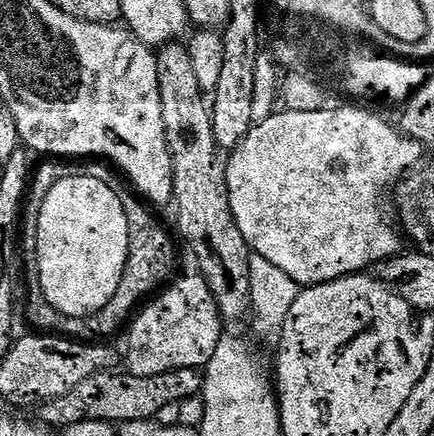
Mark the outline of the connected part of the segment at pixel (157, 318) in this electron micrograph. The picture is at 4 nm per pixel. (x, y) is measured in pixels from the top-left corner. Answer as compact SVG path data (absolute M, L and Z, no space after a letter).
M192 272L187 276L189 278L180 278L176 283L173 281L167 289L157 293L131 319L127 327L127 373L134 376L158 376L162 372L182 368L204 368L214 356L214 352L221 349L220 337L224 334L226 323L220 317L220 309L211 288L200 274Z

